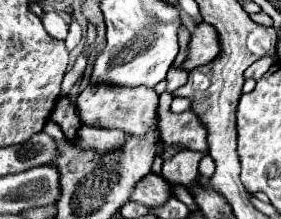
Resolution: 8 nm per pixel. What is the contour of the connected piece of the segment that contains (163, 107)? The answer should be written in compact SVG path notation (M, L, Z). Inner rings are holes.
M163 92L159 96L157 114L159 114L159 134L163 140L163 150L159 152L159 156L155 156L153 170L151 170L157 176L163 176L161 162L163 162L163 152L169 146L181 146L187 150L205 150L207 148L205 128L203 128L201 120L189 111L181 114L171 112L171 100L173 100L173 96L169 92Z

